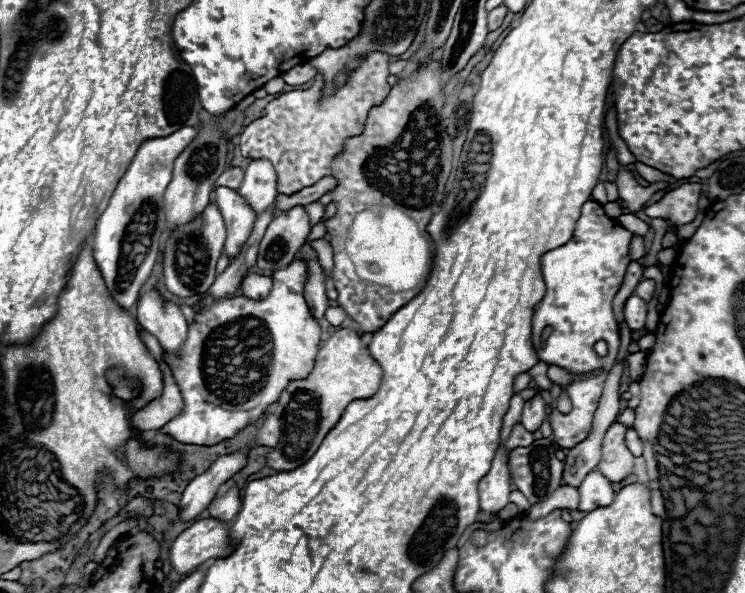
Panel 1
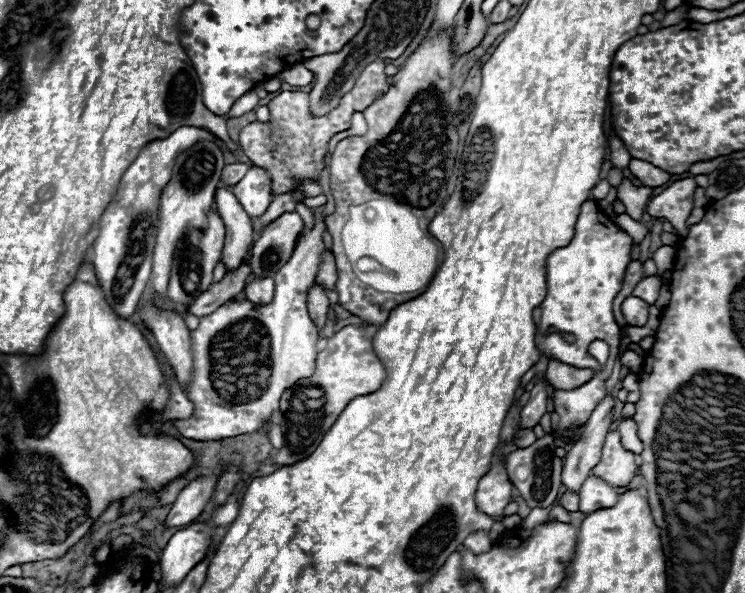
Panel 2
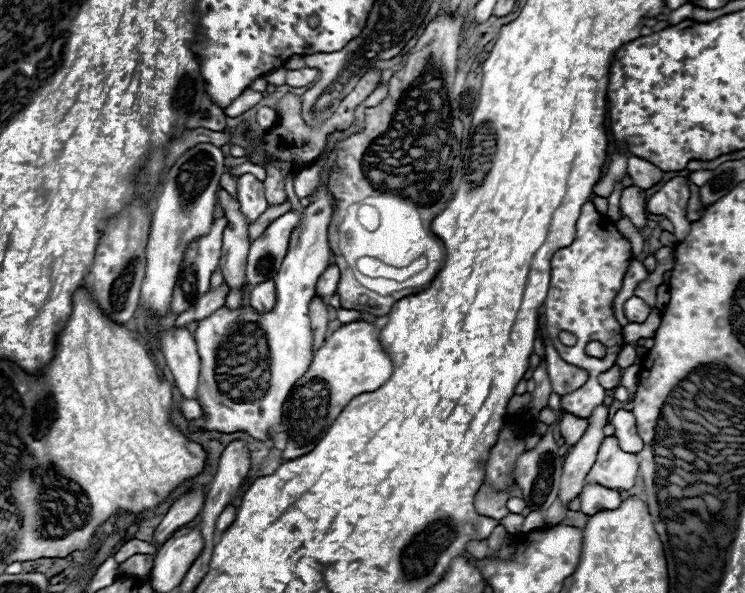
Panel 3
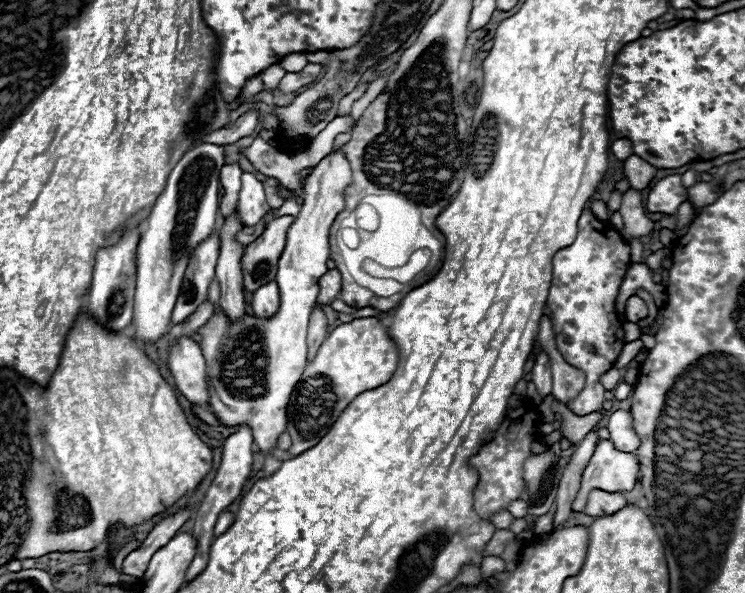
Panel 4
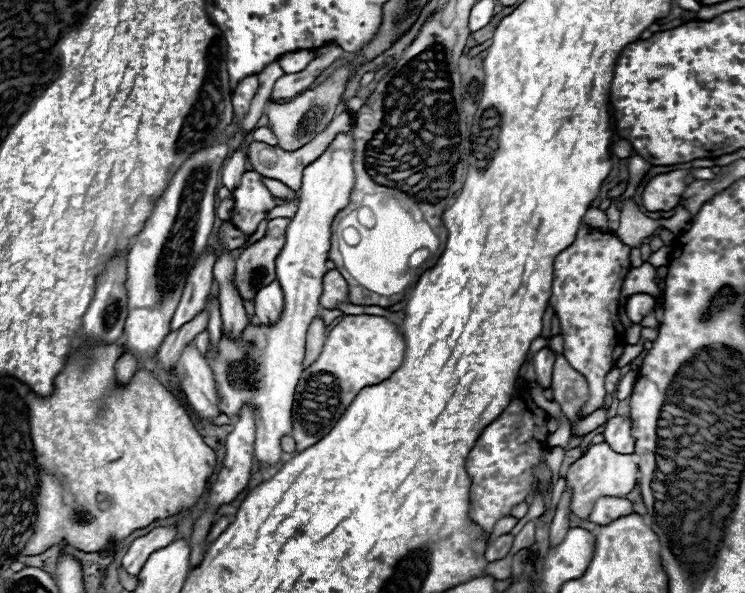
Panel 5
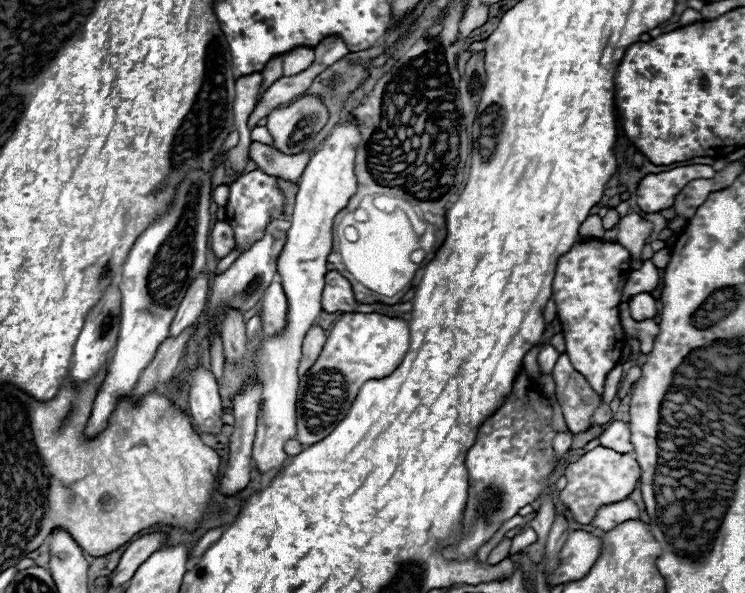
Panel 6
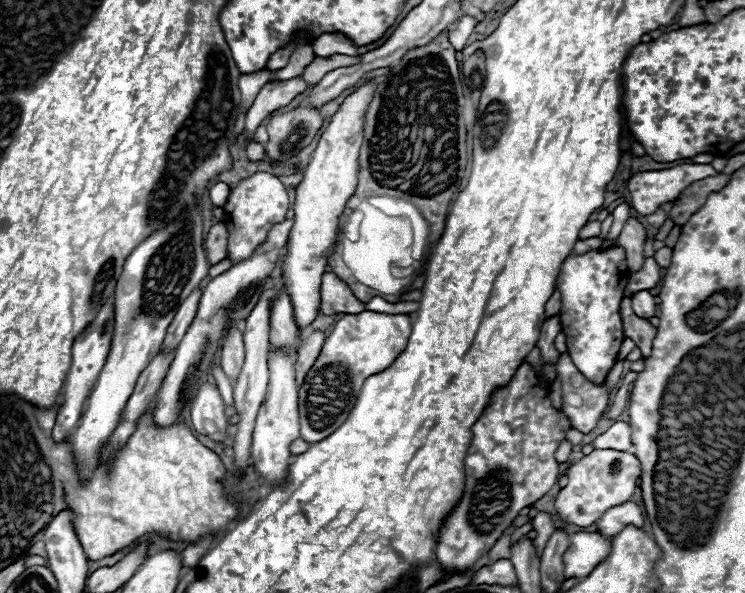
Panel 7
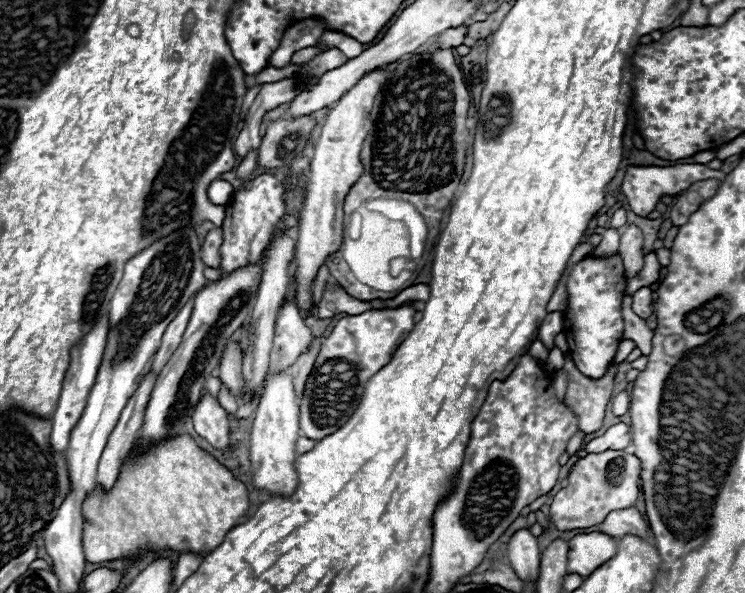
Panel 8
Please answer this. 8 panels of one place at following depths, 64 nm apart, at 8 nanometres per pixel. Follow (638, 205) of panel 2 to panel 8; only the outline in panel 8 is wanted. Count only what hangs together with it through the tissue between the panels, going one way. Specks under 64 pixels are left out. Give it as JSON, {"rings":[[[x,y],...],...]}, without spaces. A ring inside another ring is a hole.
{"rings":[[[626,224],[622,236],[620,236],[620,256],[624,262],[626,278],[636,276],[640,268],[644,266],[644,252],[642,252],[642,230],[636,224]]]}

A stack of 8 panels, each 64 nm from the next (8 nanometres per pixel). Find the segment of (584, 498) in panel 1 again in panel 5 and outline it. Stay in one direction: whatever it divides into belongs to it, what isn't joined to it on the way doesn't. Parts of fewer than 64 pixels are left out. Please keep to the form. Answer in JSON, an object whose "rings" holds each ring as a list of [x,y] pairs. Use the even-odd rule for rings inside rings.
{"rings":[[[602,496],[594,502],[590,520],[596,524],[608,524],[616,516],[624,516],[624,512],[632,512],[632,502],[622,496]]]}

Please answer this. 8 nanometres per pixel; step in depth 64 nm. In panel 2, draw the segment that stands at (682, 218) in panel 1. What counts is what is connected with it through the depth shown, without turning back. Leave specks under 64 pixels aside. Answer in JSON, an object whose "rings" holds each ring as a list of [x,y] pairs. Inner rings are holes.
{"rings":[[[684,178],[674,182],[662,194],[652,198],[646,206],[646,212],[654,218],[666,218],[678,232],[680,238],[686,236],[686,220],[694,206],[694,190],[698,184],[692,178]]]}

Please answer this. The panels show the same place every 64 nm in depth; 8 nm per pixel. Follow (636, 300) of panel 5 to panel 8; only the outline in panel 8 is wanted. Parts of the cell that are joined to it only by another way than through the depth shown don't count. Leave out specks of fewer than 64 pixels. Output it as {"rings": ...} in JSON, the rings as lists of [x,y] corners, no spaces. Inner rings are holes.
{"rings":[[[640,288],[636,294],[632,294],[632,298],[634,298],[632,310],[638,316],[644,316],[644,320],[646,320],[650,314],[654,314],[654,296],[652,296],[650,288]]]}

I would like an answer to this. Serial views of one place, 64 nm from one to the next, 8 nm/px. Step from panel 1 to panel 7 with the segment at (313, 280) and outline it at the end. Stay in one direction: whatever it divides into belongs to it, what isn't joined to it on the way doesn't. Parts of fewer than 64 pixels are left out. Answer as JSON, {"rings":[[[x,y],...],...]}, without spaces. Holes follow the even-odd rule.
{"rings":[[[312,330],[312,332],[304,338],[304,342],[302,342],[300,350],[298,350],[298,360],[296,360],[296,384],[298,384],[298,386],[304,382],[304,376],[306,376],[308,370],[312,368],[316,356],[320,354],[324,340],[326,340],[326,336],[324,336],[324,332],[320,332],[320,330]]]}

